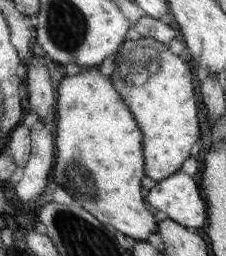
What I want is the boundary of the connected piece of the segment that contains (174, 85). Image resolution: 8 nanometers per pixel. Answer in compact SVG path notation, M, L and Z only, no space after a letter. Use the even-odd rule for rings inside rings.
M142 16L138 19L135 25L136 32L141 34L141 38L137 40L127 39L124 41L124 44L118 48L117 54L114 55L114 66L115 72L113 72L113 76L111 76L111 80L113 86L119 91L121 98L125 101L125 104L129 106L129 110L133 112L134 119L137 120L137 124L143 132L143 156L144 156L144 171L146 176L152 178L153 180L160 181L165 180L168 176L175 174L180 170L181 165L185 160L188 159L189 156L193 156L196 145L199 143L199 116L197 116L197 100L195 99L195 92L193 91L193 76L191 75L191 68L189 68L189 64L183 60L183 58L179 57L179 55L175 55L171 53L169 50L168 44L177 36L177 32L175 31L175 26L171 26L169 23L164 23L163 21L157 20L155 18L151 18L149 16Z

